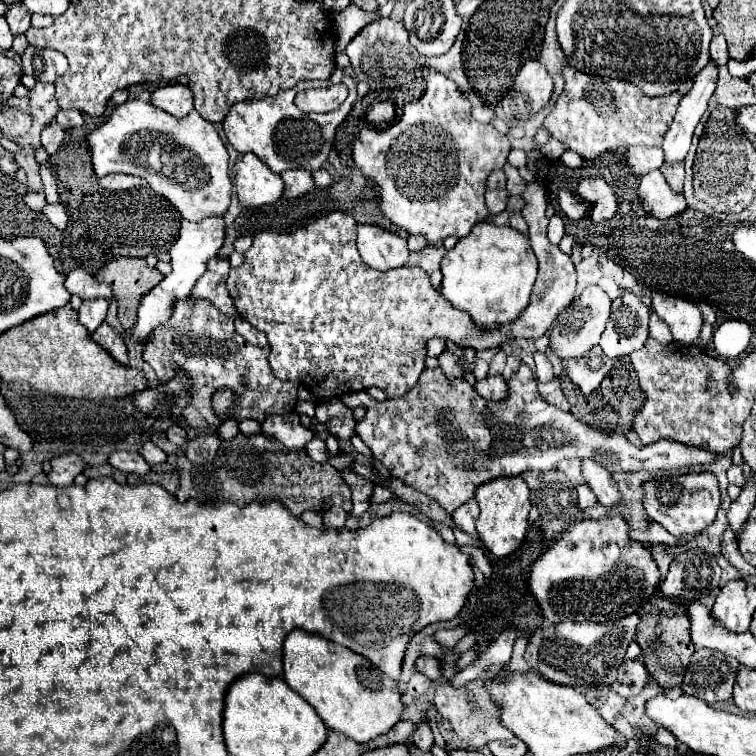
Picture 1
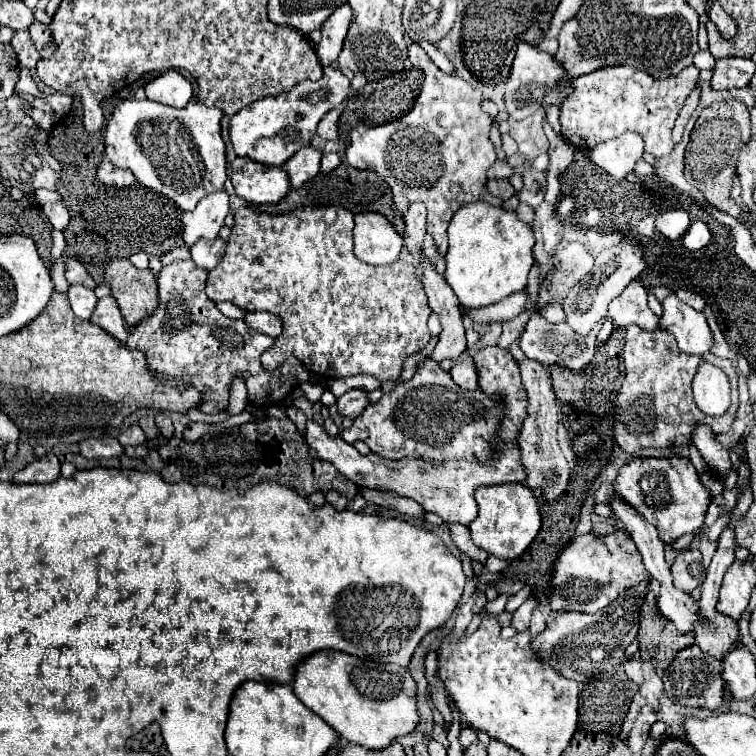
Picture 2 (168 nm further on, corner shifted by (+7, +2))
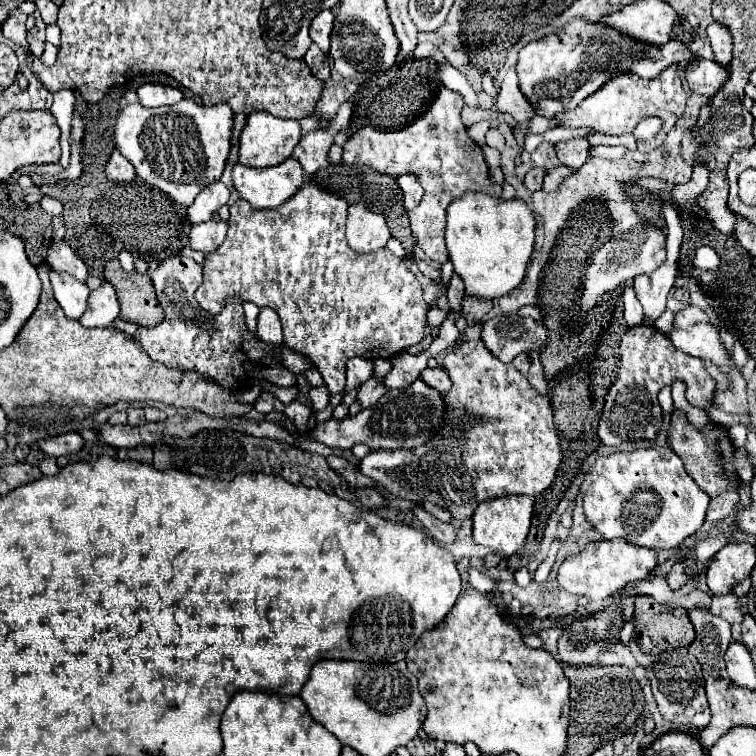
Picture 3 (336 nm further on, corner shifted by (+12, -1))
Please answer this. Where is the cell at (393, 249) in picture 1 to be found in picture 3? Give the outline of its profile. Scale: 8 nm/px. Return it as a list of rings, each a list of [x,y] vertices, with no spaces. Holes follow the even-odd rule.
[[[352,204],[348,208],[346,222],[346,240],[352,250],[364,254],[384,248],[390,238],[384,216],[368,210],[364,204]]]

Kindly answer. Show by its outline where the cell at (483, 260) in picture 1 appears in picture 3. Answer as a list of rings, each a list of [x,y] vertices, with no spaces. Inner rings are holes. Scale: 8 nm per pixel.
[[[464,192],[464,196],[456,198],[448,206],[448,224],[446,224],[446,246],[450,252],[450,260],[454,262],[454,272],[460,274],[466,286],[468,296],[478,298],[498,298],[508,294],[510,290],[518,288],[524,280],[526,266],[530,262],[530,256],[534,252],[534,214],[526,206],[524,200],[512,198],[502,200],[488,192]]]

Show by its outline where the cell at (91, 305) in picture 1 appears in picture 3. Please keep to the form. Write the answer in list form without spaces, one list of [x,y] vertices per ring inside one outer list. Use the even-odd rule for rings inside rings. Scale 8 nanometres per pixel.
[[[54,270],[50,272],[50,282],[54,288],[54,296],[62,306],[62,310],[66,312],[66,316],[78,320],[88,306],[90,296],[88,286],[68,272],[54,272]]]

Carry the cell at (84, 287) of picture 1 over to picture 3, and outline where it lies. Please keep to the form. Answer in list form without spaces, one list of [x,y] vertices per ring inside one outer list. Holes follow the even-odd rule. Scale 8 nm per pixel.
[[[58,240],[58,242],[54,242],[54,244],[48,248],[46,262],[48,262],[54,270],[70,272],[70,274],[76,276],[78,280],[86,282],[86,276],[88,276],[86,264],[74,254],[74,250],[72,250],[64,240]]]

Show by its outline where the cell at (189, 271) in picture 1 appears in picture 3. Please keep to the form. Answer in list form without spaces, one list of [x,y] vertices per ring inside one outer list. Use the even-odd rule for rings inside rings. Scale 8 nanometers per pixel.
[[[218,180],[216,184],[208,184],[208,188],[204,188],[194,204],[188,208],[188,218],[192,224],[198,224],[198,222],[206,222],[212,218],[212,214],[224,206],[230,198],[230,190]]]

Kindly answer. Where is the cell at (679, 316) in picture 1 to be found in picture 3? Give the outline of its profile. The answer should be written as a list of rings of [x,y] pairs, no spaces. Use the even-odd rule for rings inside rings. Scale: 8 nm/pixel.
[[[690,304],[676,314],[670,340],[678,350],[714,362],[722,374],[730,374],[736,368],[730,352],[720,340],[718,328],[710,324],[708,314],[698,306]]]

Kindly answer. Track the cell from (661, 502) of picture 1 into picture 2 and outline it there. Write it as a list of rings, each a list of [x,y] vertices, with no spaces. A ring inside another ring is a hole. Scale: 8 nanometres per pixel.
[[[671,455],[667,459],[639,457],[629,465],[623,465],[613,489],[629,505],[633,505],[651,525],[657,527],[663,543],[675,543],[685,533],[695,533],[703,525],[711,495],[701,483],[697,469],[689,459]]]

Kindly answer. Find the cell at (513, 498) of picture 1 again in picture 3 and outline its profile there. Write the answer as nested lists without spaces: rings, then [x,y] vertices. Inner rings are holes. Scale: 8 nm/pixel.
[[[502,496],[488,502],[478,504],[472,520],[474,520],[474,542],[490,546],[494,552],[500,552],[504,556],[512,556],[524,546],[524,540],[530,530],[532,520],[532,498],[528,496]]]

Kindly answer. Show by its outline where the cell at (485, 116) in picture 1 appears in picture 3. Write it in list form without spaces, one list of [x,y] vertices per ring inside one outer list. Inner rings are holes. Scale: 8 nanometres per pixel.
[[[514,66],[506,72],[506,76],[502,80],[502,88],[496,98],[496,104],[498,104],[500,112],[510,114],[518,122],[528,122],[534,116],[534,108],[528,104],[528,100],[522,96],[522,92],[518,88],[518,76]]]

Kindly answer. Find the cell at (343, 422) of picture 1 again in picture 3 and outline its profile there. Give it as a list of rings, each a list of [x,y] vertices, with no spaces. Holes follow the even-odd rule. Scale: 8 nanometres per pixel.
[[[372,376],[368,382],[364,382],[358,390],[358,400],[362,404],[362,408],[372,408],[372,404],[376,404],[384,394],[388,392],[388,388],[384,386],[384,378]]]

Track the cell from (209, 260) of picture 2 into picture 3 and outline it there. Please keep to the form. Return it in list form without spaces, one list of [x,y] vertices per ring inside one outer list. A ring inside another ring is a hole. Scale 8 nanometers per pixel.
[[[206,220],[204,224],[196,224],[190,232],[190,246],[200,252],[214,252],[222,240],[226,238],[228,220]]]

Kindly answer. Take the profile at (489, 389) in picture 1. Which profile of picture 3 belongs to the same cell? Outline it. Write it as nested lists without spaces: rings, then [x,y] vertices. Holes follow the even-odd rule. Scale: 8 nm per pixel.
[[[438,366],[438,368],[424,368],[422,372],[420,372],[420,378],[426,382],[426,384],[430,384],[432,388],[436,388],[438,392],[446,392],[450,386],[452,386],[452,382],[450,382],[450,378],[448,378],[448,374]]]

